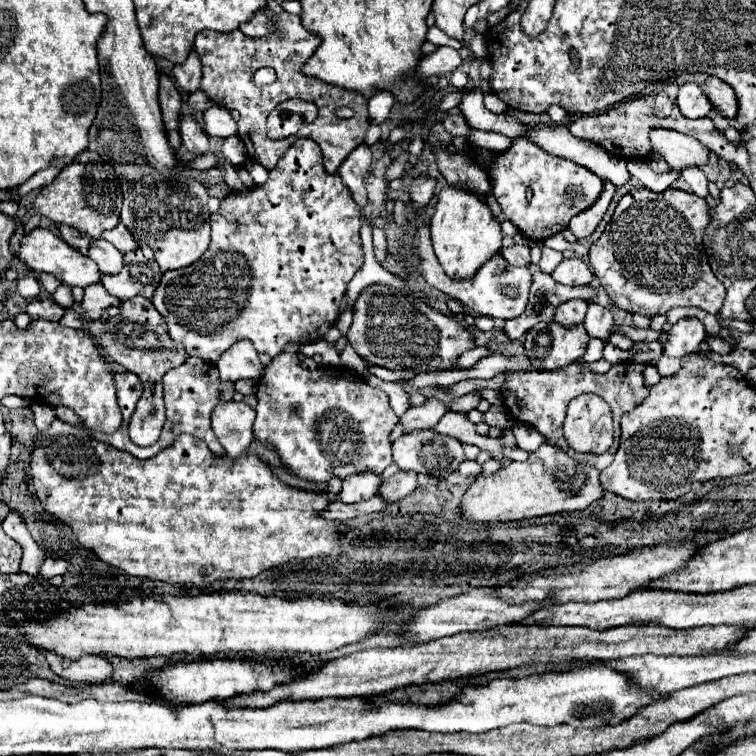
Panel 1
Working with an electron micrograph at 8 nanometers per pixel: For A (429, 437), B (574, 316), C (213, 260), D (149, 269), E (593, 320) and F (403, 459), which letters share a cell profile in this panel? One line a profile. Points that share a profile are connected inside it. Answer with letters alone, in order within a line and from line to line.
A F
B
C
D
E

